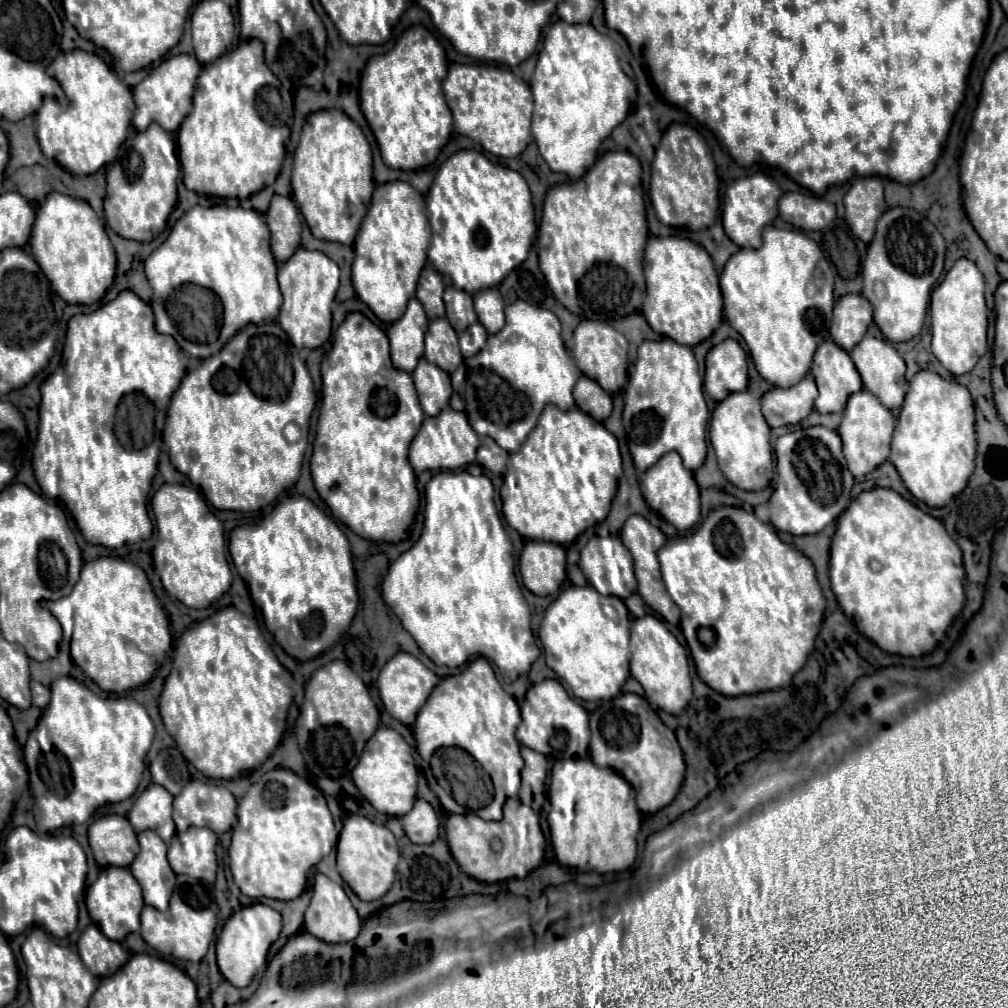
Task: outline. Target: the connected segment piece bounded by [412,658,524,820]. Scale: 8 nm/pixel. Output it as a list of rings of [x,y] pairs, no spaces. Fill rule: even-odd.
[[[476,658],[462,674],[440,680],[426,706],[422,706],[412,732],[416,738],[416,748],[426,762],[432,758],[434,750],[444,746],[458,746],[480,762],[494,782],[494,800],[490,806],[478,810],[477,815],[484,820],[501,820],[503,804],[508,798],[516,796],[521,786],[520,771],[524,760],[520,756],[520,742],[514,736],[521,720],[515,698],[502,690],[488,660]]]

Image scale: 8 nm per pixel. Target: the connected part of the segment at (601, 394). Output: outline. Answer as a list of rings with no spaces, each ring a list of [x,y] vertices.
[[[582,376],[576,386],[574,386],[574,400],[576,400],[576,406],[590,414],[594,420],[598,422],[604,422],[610,412],[612,412],[612,398],[608,392],[604,392],[594,380]]]

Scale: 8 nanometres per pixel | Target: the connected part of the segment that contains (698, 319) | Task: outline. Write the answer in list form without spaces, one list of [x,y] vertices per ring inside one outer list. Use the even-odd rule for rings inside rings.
[[[650,236],[646,244],[644,276],[646,276],[646,298],[644,298],[642,314],[656,334],[668,336],[674,342],[680,342],[686,346],[696,346],[704,342],[706,338],[710,338],[712,332],[720,326],[724,302],[722,302],[720,284],[718,284],[718,274],[714,270],[714,264],[708,252],[696,242],[688,238],[676,238],[676,236],[668,236],[668,238]]]

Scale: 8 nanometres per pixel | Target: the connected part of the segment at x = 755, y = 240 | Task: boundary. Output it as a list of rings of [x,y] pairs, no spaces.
[[[754,174],[732,182],[724,194],[722,222],[728,238],[740,248],[758,248],[762,246],[762,230],[778,216],[778,198],[780,186],[766,174]]]

